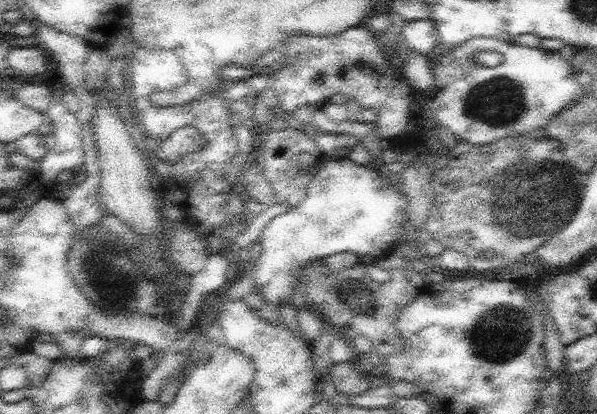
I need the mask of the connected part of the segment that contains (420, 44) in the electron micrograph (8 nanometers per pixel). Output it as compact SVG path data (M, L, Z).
M431 19L406 21L402 26L401 40L417 53L428 56L437 45L437 27Z

